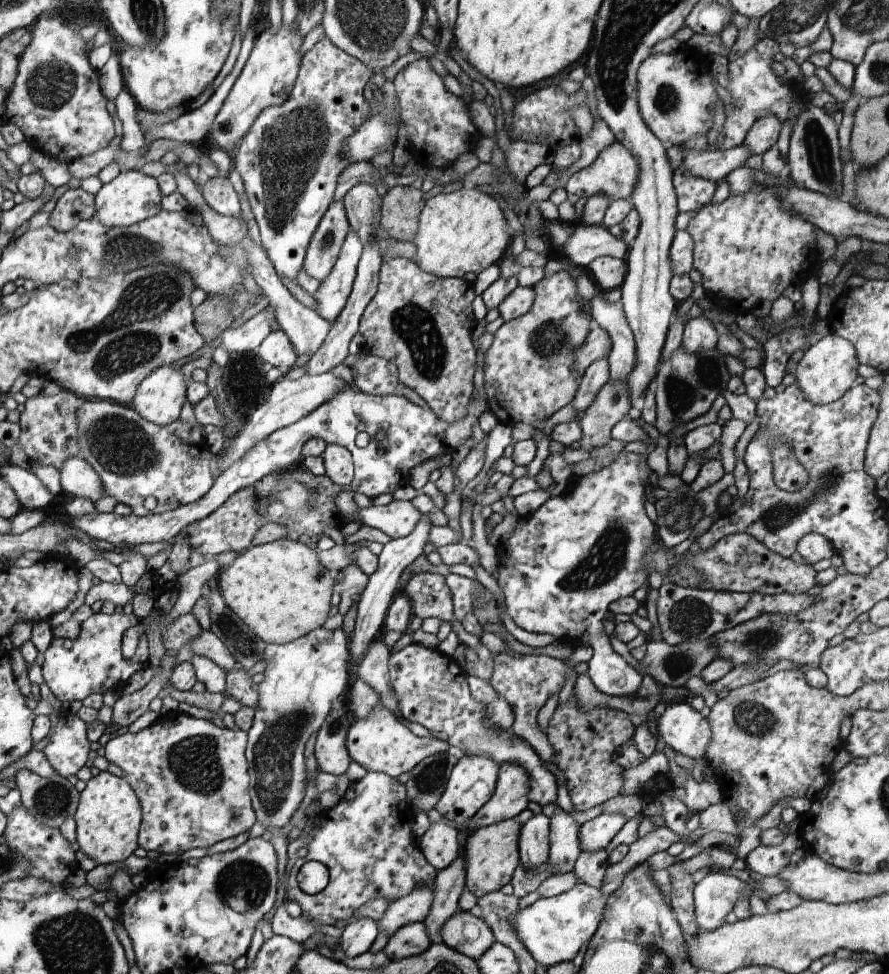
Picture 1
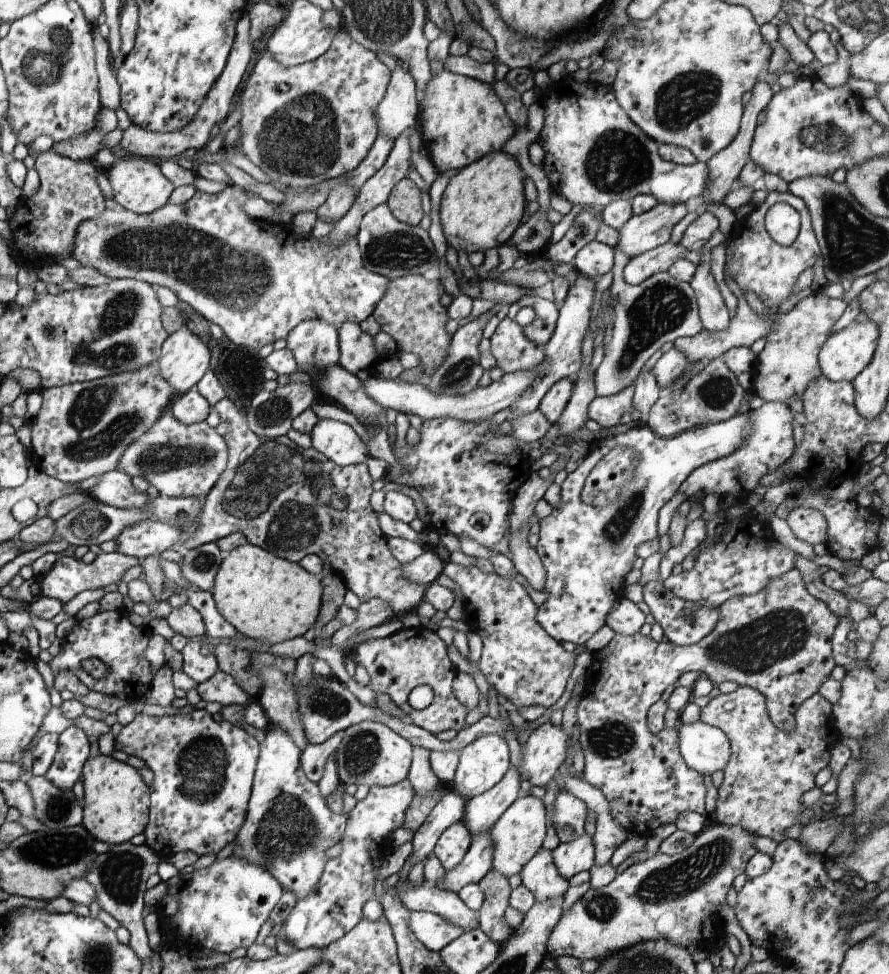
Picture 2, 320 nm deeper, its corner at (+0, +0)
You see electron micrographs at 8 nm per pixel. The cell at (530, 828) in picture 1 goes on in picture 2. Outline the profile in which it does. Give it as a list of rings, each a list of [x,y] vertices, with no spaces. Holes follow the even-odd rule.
[[[540,848],[536,856],[522,868],[521,885],[534,894],[535,902],[544,902],[550,898],[563,898],[569,889],[568,880],[564,879],[556,864],[552,851]]]

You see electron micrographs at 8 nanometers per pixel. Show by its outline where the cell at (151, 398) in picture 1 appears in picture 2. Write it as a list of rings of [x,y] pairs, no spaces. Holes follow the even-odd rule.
[[[186,326],[170,334],[157,361],[162,378],[170,383],[176,396],[196,386],[214,364],[206,342]]]

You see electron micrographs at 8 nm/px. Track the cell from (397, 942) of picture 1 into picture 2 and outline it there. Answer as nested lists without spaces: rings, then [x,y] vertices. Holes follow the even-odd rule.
[[[411,911],[408,924],[410,924],[410,930],[414,932],[414,936],[428,950],[435,952],[439,952],[450,942],[465,934],[460,926],[454,926],[446,918],[426,911]]]

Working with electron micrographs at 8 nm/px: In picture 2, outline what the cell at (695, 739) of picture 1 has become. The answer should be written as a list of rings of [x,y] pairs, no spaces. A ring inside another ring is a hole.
[[[700,720],[676,727],[680,754],[686,765],[702,775],[723,772],[730,760],[731,750],[726,734]]]

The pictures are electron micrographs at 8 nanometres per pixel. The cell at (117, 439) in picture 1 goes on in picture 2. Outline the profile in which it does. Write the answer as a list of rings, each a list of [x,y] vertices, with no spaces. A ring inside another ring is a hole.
[[[169,407],[146,434],[134,440],[122,454],[117,471],[144,478],[149,486],[155,486],[161,497],[199,497],[206,499],[218,478],[226,470],[228,461],[226,440],[208,422],[182,424],[173,416]]]

